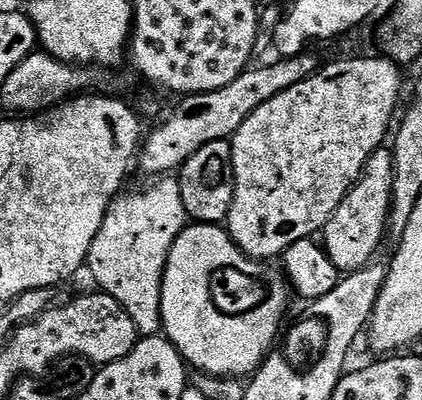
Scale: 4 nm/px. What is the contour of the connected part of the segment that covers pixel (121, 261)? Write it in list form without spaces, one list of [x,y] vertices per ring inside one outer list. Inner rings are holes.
[[[164,176],[145,190],[133,194],[121,193],[112,199],[102,228],[94,236],[94,244],[88,253],[86,270],[92,273],[99,289],[108,294],[134,320],[137,335],[156,336],[161,333],[160,297],[164,283],[164,269],[173,244],[189,221],[182,204],[180,183],[175,177]]]

